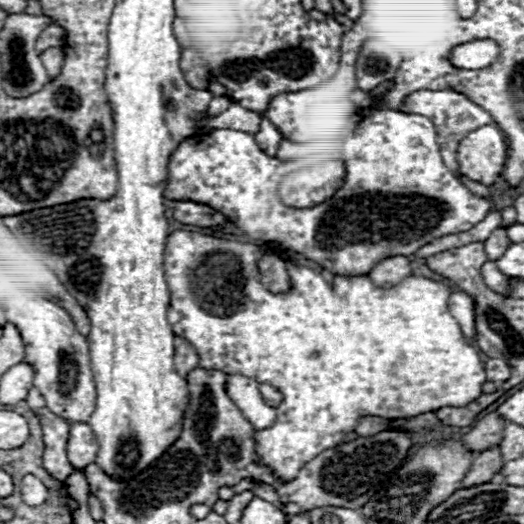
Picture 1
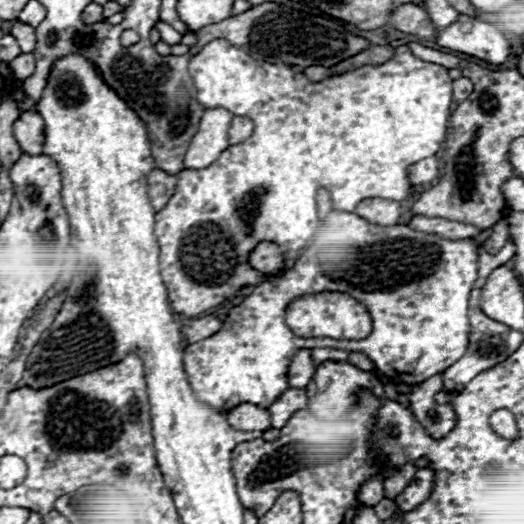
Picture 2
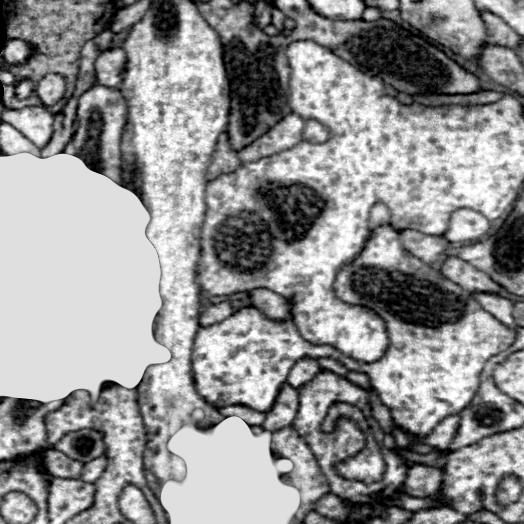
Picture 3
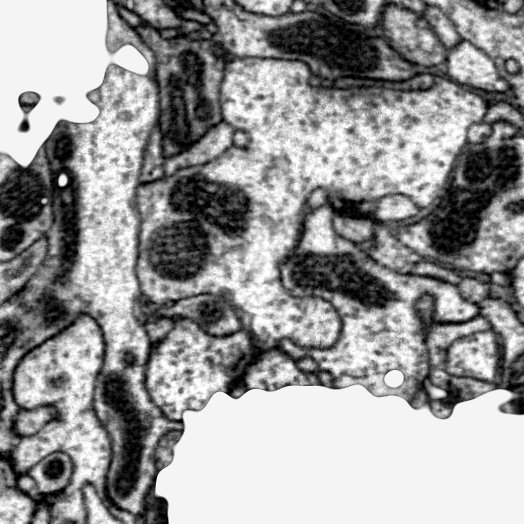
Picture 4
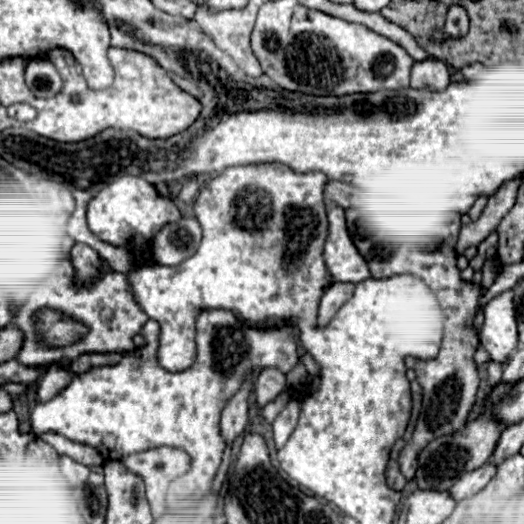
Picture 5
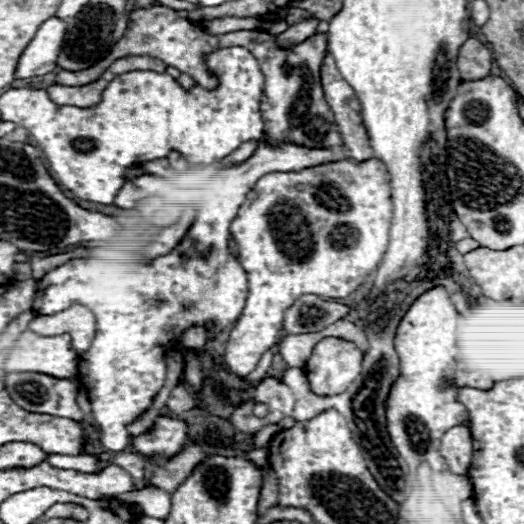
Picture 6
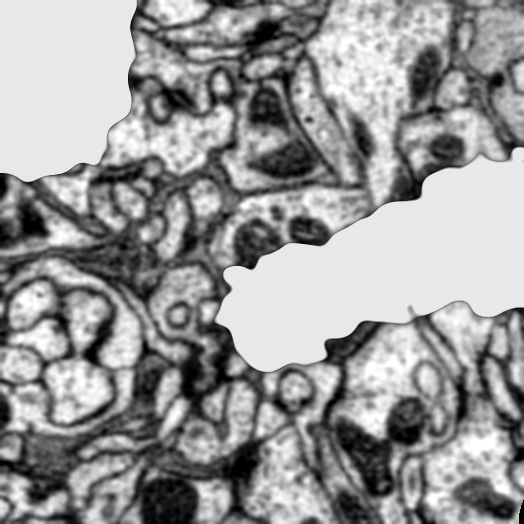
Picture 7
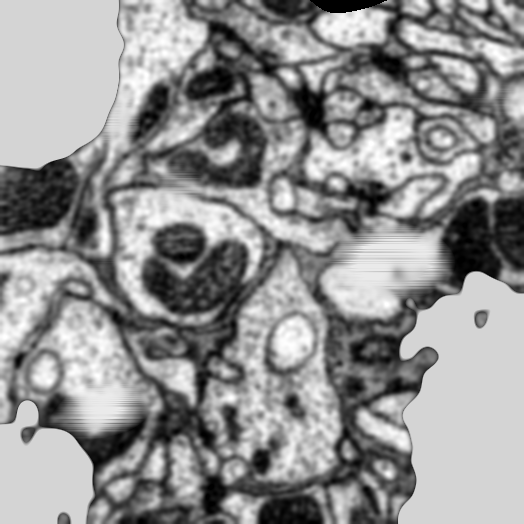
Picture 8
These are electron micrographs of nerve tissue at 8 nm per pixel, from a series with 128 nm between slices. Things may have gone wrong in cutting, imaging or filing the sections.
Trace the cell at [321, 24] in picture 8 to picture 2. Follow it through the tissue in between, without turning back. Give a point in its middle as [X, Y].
[197, 8]

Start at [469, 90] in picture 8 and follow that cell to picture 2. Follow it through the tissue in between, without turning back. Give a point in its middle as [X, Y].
[470, 35]

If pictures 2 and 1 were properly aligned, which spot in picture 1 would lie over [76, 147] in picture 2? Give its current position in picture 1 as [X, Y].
[115, 426]

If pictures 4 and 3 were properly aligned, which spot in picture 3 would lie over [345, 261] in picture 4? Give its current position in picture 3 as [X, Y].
[402, 269]

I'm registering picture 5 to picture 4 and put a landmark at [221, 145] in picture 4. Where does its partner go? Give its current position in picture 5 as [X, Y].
[352, 266]

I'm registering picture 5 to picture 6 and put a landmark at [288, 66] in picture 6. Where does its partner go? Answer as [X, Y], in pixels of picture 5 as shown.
[424, 258]

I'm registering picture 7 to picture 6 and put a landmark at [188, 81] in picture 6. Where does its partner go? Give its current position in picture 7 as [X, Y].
[166, 102]

